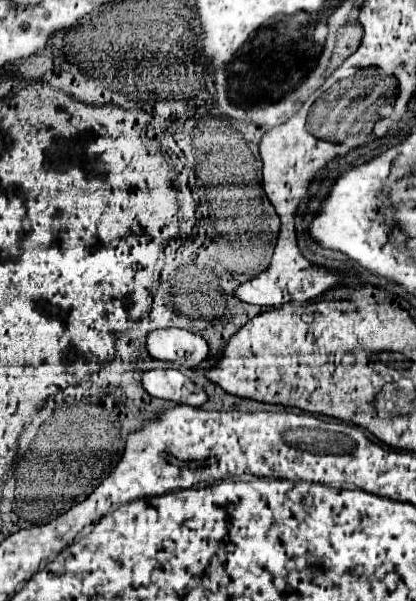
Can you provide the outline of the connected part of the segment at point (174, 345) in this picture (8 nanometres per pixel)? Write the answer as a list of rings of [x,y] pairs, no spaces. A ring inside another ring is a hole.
[[[184,329],[154,331],[146,347],[150,357],[182,367],[198,367],[208,357],[206,341]]]

